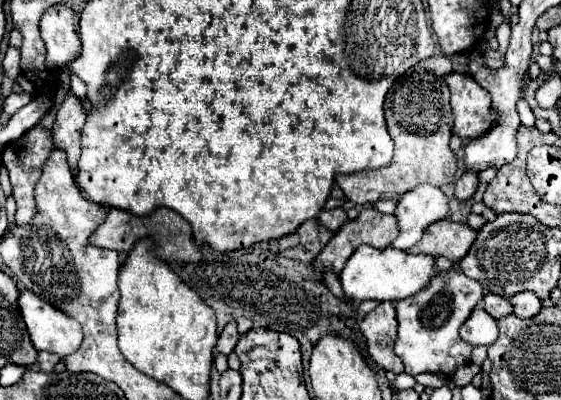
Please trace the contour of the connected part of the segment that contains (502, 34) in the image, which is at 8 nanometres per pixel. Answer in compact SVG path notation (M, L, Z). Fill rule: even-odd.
M504 19L504 23L496 29L496 39L500 43L498 51L504 55L506 49L508 49L508 41L510 41L510 25L508 25L508 19Z

